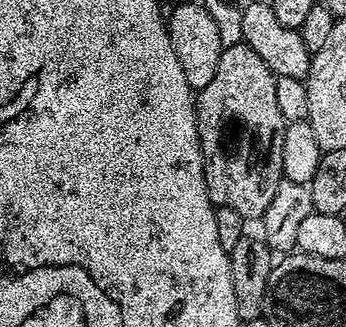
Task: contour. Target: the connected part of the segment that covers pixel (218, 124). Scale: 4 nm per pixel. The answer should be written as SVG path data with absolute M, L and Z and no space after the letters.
M235 41L235 46L227 45L220 56L220 64L216 64L216 76L212 76L208 88L197 91L196 113L198 115L198 135L202 149L202 163L208 196L215 207L232 208L243 220L261 219L276 190L283 180L282 145L284 132L288 125L280 112L276 101L276 76L248 48L245 42Z

